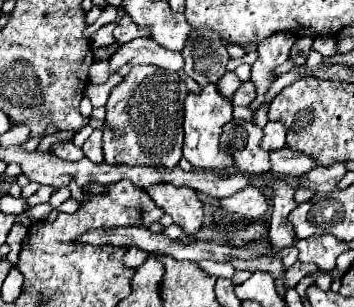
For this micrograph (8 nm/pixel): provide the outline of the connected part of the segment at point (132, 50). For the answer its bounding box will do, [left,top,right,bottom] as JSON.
[111,36,183,72]

